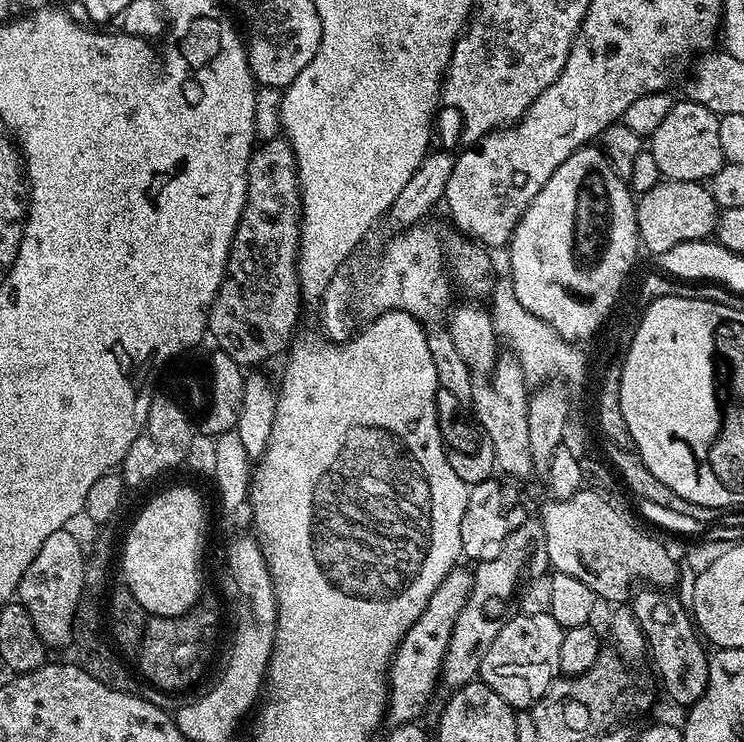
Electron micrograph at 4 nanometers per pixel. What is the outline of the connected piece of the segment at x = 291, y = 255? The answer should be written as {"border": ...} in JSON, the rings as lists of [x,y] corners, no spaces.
{"border":[[[268,138],[263,142],[257,143],[252,149],[252,156],[248,160],[248,169],[246,170],[246,202],[242,210],[242,218],[238,222],[238,230],[232,239],[232,245],[228,251],[228,261],[224,277],[220,283],[218,294],[212,303],[212,309],[208,311],[208,332],[210,336],[216,339],[215,347],[221,352],[225,352],[234,362],[242,366],[260,366],[263,360],[268,360],[271,356],[287,353],[294,337],[297,335],[296,323],[300,320],[300,308],[302,301],[300,299],[300,279],[296,273],[296,255],[300,252],[300,179],[296,173],[296,156],[292,152],[291,146],[283,138]]]}

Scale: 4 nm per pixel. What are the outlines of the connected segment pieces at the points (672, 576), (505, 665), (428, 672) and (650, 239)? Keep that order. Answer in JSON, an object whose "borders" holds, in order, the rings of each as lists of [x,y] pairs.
{"borders":[[[[585,488],[574,493],[570,499],[549,499],[543,506],[538,519],[543,526],[543,538],[546,542],[549,565],[560,573],[570,574],[595,592],[597,599],[608,602],[625,603],[632,594],[636,581],[651,587],[670,588],[675,582],[679,565],[666,553],[663,541],[646,534],[628,520],[613,511],[603,499]]],[[[550,613],[513,615],[512,619],[498,630],[498,638],[494,638],[494,646],[482,658],[479,679],[494,690],[514,710],[528,710],[536,704],[546,690],[560,676],[558,653],[562,647],[564,629],[554,622]]],[[[460,566],[453,568],[452,573],[450,573],[449,576],[444,577],[444,581],[438,586],[438,590],[434,590],[434,594],[430,598],[430,602],[426,606],[426,610],[422,610],[422,614],[416,619],[414,626],[410,626],[410,630],[404,635],[402,642],[399,644],[399,646],[397,646],[396,652],[392,656],[391,664],[388,665],[388,707],[386,709],[386,716],[389,721],[392,719],[391,723],[393,725],[411,724],[413,722],[419,721],[421,719],[419,716],[423,714],[424,707],[426,707],[427,704],[432,700],[432,691],[434,691],[435,688],[438,688],[442,658],[446,654],[446,646],[450,642],[450,634],[454,630],[454,622],[458,618],[460,611],[462,610],[462,606],[466,606],[466,598],[470,594],[470,590],[472,589],[472,572],[468,570],[466,570],[466,572],[463,572],[462,568],[463,567]]],[[[661,179],[650,190],[639,193],[636,200],[636,225],[641,245],[655,254],[674,250],[679,243],[707,241],[716,231],[718,209],[711,191],[695,180]]]]}

